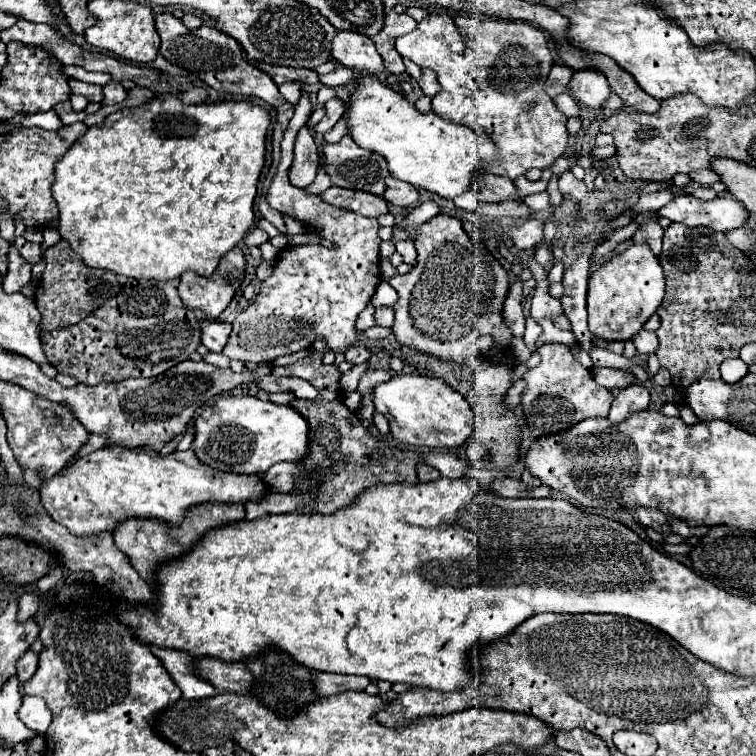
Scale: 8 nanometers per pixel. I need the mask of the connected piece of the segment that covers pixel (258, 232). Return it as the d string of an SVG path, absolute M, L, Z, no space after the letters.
M254 227L250 233L248 233L248 237L244 239L246 241L246 245L248 247L252 247L252 245L262 245L262 243L266 243L268 241L268 235L262 231L262 229L258 229L258 227Z

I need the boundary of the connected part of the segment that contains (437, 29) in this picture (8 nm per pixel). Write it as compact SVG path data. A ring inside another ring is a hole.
M432 13L414 31L396 39L396 51L436 73L442 89L432 97L434 113L442 113L450 121L464 123L474 131L482 129L496 143L500 155L486 167L486 173L516 179L532 167L546 169L564 155L568 147L568 117L544 93L554 59L540 29L528 23L510 25L510 37L506 47L502 47L492 35L482 37L482 41L466 39L456 31L448 15ZM526 101L536 103L532 111L524 111L522 105Z

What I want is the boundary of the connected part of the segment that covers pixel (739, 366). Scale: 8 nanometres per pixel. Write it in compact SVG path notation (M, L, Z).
M728 359L722 363L720 371L722 371L722 379L726 383L738 383L748 373L748 365L742 363L740 359Z

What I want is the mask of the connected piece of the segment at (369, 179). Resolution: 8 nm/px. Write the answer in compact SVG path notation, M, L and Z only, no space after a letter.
M350 135L342 137L340 143L326 143L322 149L322 159L328 173L332 173L332 185L360 189L372 195L384 193L384 179L390 175L386 161L372 151L360 149Z

